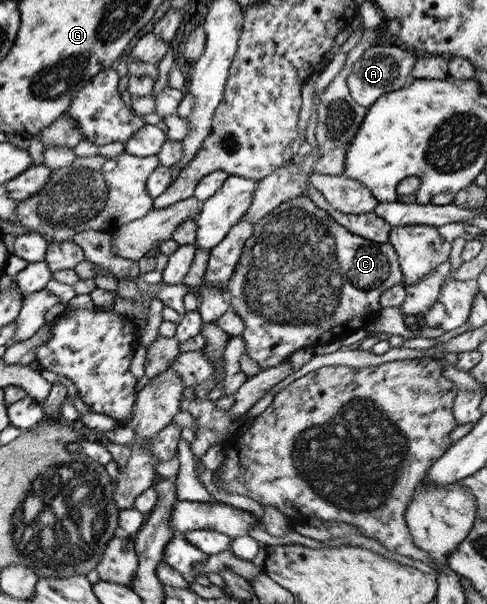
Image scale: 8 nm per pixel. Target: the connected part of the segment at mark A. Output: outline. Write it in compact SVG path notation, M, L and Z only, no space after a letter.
M376 45L362 53L362 56L353 64L353 71L345 78L350 96L354 102L369 109L380 96L398 90L410 83L411 72L417 55L403 45Z

